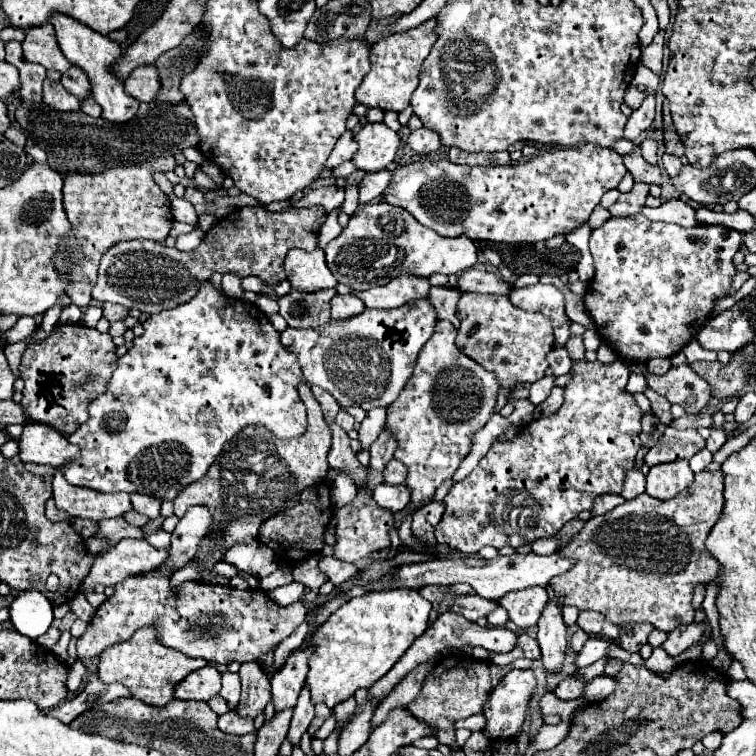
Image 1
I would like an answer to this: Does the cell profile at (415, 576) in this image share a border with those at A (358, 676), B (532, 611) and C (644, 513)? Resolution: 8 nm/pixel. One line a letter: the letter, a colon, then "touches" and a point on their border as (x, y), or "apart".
A: touches (408, 587)
B: touches (520, 589)
C: touches (568, 569)

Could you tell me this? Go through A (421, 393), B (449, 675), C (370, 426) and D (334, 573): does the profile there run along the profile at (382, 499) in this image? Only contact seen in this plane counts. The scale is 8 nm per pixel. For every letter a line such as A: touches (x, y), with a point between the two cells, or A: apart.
A: touches (410, 492)
B: apart
C: apart
D: apart

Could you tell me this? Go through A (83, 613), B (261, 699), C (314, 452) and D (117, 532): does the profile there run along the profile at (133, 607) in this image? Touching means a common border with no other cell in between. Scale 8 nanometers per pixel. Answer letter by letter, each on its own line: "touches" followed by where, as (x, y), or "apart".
A: touches (93, 616)
B: touches (248, 661)
C: touches (209, 530)
D: apart

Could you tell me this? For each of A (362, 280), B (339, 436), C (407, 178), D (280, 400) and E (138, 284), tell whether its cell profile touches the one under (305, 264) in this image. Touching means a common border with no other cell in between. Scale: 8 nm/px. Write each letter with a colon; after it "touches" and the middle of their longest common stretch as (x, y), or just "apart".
A: touches (329, 266)
B: apart
C: apart
D: apart
E: touches (287, 254)

